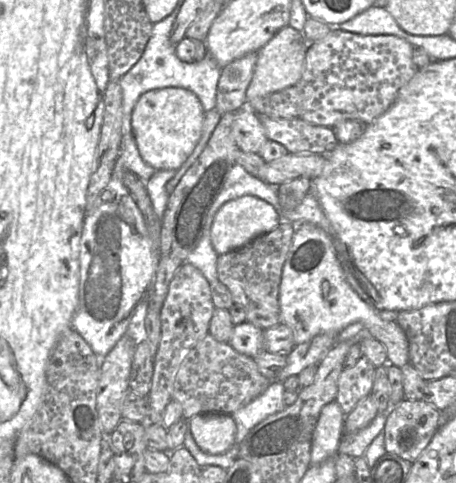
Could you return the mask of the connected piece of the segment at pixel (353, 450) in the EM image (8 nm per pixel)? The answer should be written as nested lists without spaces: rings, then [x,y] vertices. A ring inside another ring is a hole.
[[[378,413],[366,428],[350,435],[344,434],[338,453],[342,452],[352,458],[364,458],[368,446],[378,434],[384,431],[386,419],[387,413]]]

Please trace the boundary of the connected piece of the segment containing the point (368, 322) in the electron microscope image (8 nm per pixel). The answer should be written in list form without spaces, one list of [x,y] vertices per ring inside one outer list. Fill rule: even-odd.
[[[301,223],[296,226],[292,245],[287,255],[279,291],[280,320],[293,332],[296,345],[310,341],[323,333],[339,334],[342,330],[355,322],[363,324],[372,338],[381,342],[387,351],[387,364],[399,368],[409,363],[409,343],[405,330],[395,321],[394,317],[382,316],[372,303],[364,301],[351,287],[342,261],[337,252],[334,240],[324,229],[311,224]]]

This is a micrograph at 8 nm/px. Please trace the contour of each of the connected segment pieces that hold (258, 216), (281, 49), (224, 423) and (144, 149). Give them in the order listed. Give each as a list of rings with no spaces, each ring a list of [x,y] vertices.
[[[242,196],[225,203],[216,213],[212,228],[212,245],[218,255],[244,247],[256,237],[274,230],[281,222],[275,208],[256,196]]]
[[[286,26],[280,29],[257,53],[257,62],[252,80],[246,90],[246,102],[296,85],[301,78],[308,42],[303,34]]]
[[[201,414],[188,422],[192,436],[203,452],[219,455],[233,446],[237,428],[231,415]]]
[[[165,87],[143,93],[132,113],[132,131],[142,159],[156,170],[178,170],[202,135],[204,117],[200,100],[188,89]]]

